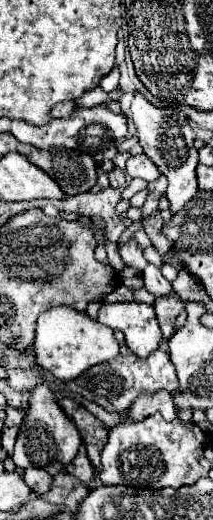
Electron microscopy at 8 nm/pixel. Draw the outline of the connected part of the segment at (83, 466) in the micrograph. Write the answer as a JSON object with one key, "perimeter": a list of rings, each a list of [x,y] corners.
{"perimeter":[[[83,444],[79,446],[79,452],[77,452],[75,460],[69,462],[69,464],[65,466],[65,470],[67,470],[71,476],[75,476],[75,478],[79,478],[81,482],[85,482],[85,484],[93,478],[93,466],[91,466],[91,462],[89,462],[89,458],[87,458],[87,452],[85,452],[85,446],[83,446]]]}

